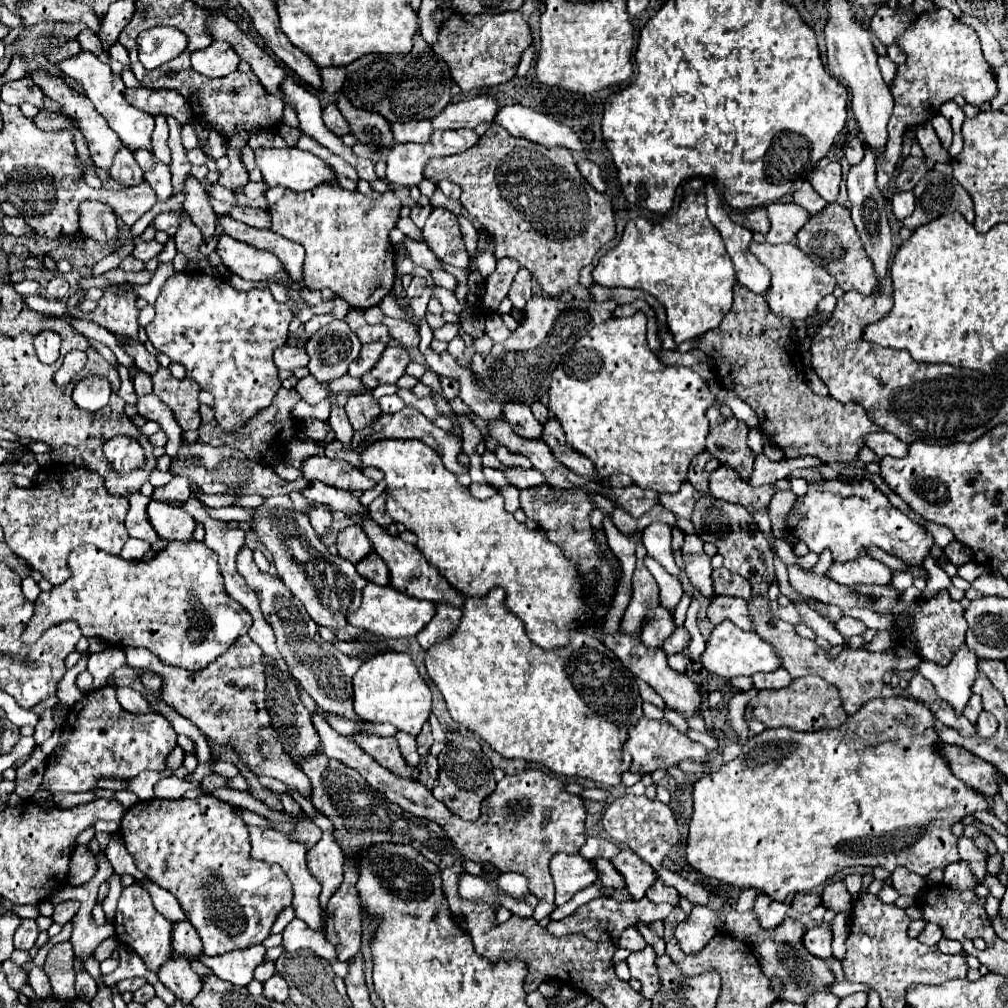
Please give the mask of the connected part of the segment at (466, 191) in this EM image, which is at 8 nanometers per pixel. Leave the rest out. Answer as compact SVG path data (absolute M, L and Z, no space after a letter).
M492 125L486 135L480 137L478 145L454 155L448 163L448 157L430 159L424 177L438 183L440 179L448 179L462 187L462 205L496 241L496 259L512 257L520 263L520 267L528 269L542 291L550 297L562 295L566 289L574 287L580 279L582 267L590 265L596 253L616 237L614 227L614 211L612 203L598 193L576 169L574 157L564 147L548 149L544 145L516 139L506 133L500 125Z

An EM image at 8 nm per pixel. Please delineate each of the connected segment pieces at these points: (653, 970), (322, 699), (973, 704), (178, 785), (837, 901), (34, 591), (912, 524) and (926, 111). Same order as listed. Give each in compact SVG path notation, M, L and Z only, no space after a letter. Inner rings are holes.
M648 945L646 949L632 953L628 957L628 965L630 965L630 973L634 979L638 979L642 983L642 995L646 999L652 999L658 989L662 987L662 979L658 975L658 967L656 967L656 953L654 949Z
M244 547L238 553L238 571L242 573L242 577L246 579L246 583L250 585L250 589L258 595L260 599L260 609L266 617L266 621L270 623L270 627L276 633L276 641L278 641L278 649L282 653L282 657L286 657L286 663L290 665L290 673L292 677L296 677L300 681L300 685L304 687L304 691L326 711L340 715L344 719L362 723L362 719L356 715L354 711L354 691L352 691L352 677L358 671L358 667L362 665L362 661L358 661L356 657L348 657L344 653L340 653L338 649L334 649L332 643L322 641L318 635L318 625L310 619L306 607L302 605L302 601L294 599L294 595L288 591L288 587L273 575L262 573L252 557L252 549Z
M973 694L972 699L968 701L964 709L963 715L967 717L971 723L975 724L978 715L980 715L980 711L982 711L982 699L980 699L980 695Z
M162 777L156 785L154 785L154 797L158 799L178 799L182 797L188 789L198 789L196 781L184 781L178 777Z
M838 881L838 883L830 883L826 889L824 889L824 895L822 895L822 903L826 909L834 909L838 913L846 913L850 915L852 913L852 895L846 891L844 883Z
M28 577L28 579L22 581L22 591L24 591L24 597L26 597L28 601L32 601L32 603L34 603L34 601L38 599L38 595L42 593L40 587L38 587L38 583L36 583L32 577Z
M832 479L832 481L814 481L814 483L808 483L808 493L804 497L798 497L792 511L788 513L788 521L792 521L792 517L796 515L806 515L806 519L800 521L800 541L804 541L810 551L814 553L822 553L824 549L830 549L832 551L832 557L834 561L840 561L840 563L846 563L846 561L854 561L862 555L866 555L868 547L876 545L880 549L884 549L886 553L890 555L896 555L900 557L902 561L906 561L908 565L920 565L924 561L926 555L930 555L930 547L934 545L934 539L930 537L930 533L918 525L916 521L912 521L908 515L904 515L902 511L898 511L896 507L892 507L892 503L888 501L888 497L868 479L864 479L862 483L842 483L838 479Z
M948 9L922 13L914 21L914 25L902 37L898 37L896 43L902 51L906 51L908 59L904 65L898 67L892 83L894 113L888 123L888 145L884 155L878 157L876 185L880 193L886 193L890 187L898 159L902 157L902 137L906 129L928 121L932 115L938 113L940 105L954 99L954 95L962 95L974 107L980 107L982 103L998 95L994 71L982 55L976 31L956 19Z

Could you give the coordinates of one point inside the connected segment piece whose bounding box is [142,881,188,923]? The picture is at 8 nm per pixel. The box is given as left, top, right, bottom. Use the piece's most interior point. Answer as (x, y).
(164, 901)

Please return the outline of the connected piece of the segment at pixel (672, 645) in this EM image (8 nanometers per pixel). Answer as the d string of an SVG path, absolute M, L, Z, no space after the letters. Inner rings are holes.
M678 627L674 629L674 633L664 641L664 651L668 655L672 653L682 653L690 643L690 633L684 629L684 627Z

